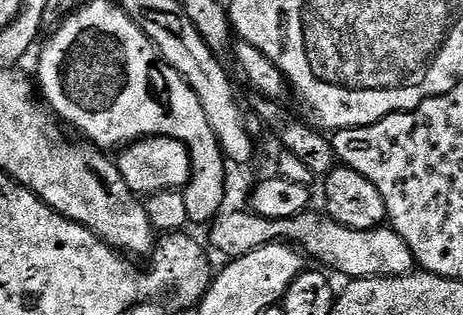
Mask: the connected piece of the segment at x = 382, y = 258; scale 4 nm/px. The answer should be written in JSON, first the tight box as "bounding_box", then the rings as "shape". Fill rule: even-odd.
{"bounding_box":[209,209,417,281],"shape":[[[250,209],[229,211],[220,214],[209,227],[212,245],[221,254],[227,255],[228,260],[239,259],[245,253],[253,253],[253,249],[282,241],[290,243],[304,256],[312,255],[317,262],[324,263],[319,264],[324,268],[332,267],[337,274],[344,275],[347,281],[409,275],[417,267],[409,245],[401,241],[399,234],[390,225],[373,229],[349,229],[333,221],[326,213],[319,212],[318,215],[315,209],[303,211],[292,219],[266,219]]]}

